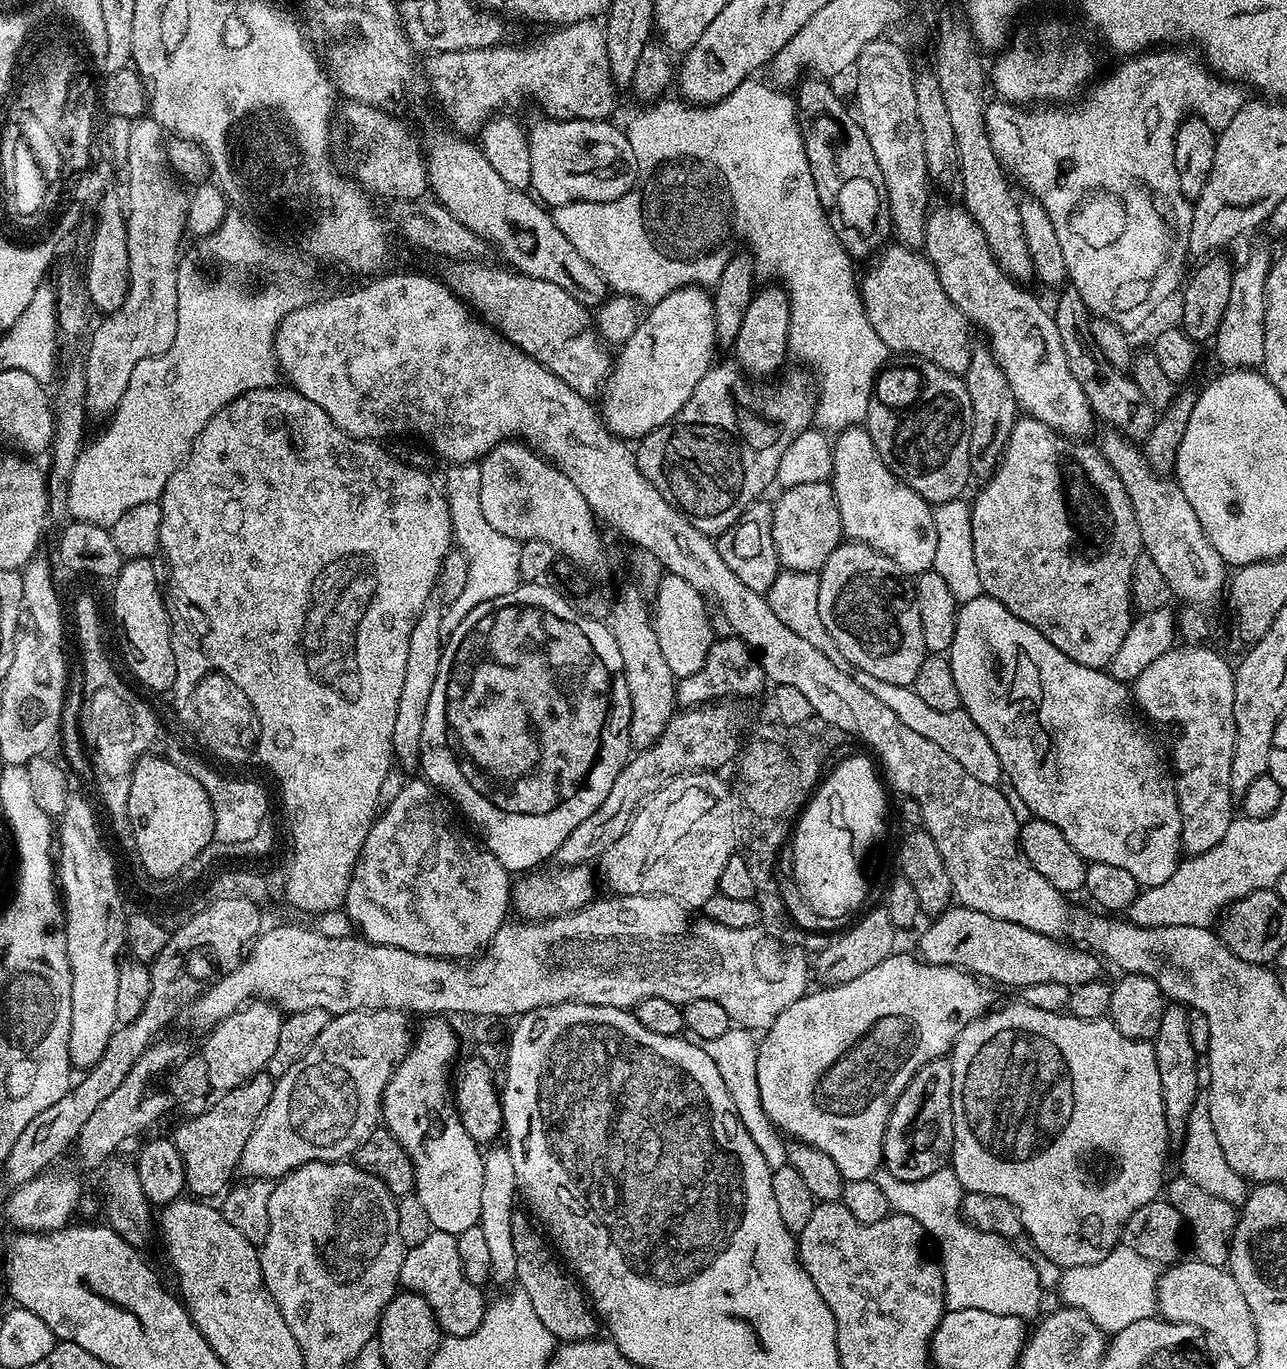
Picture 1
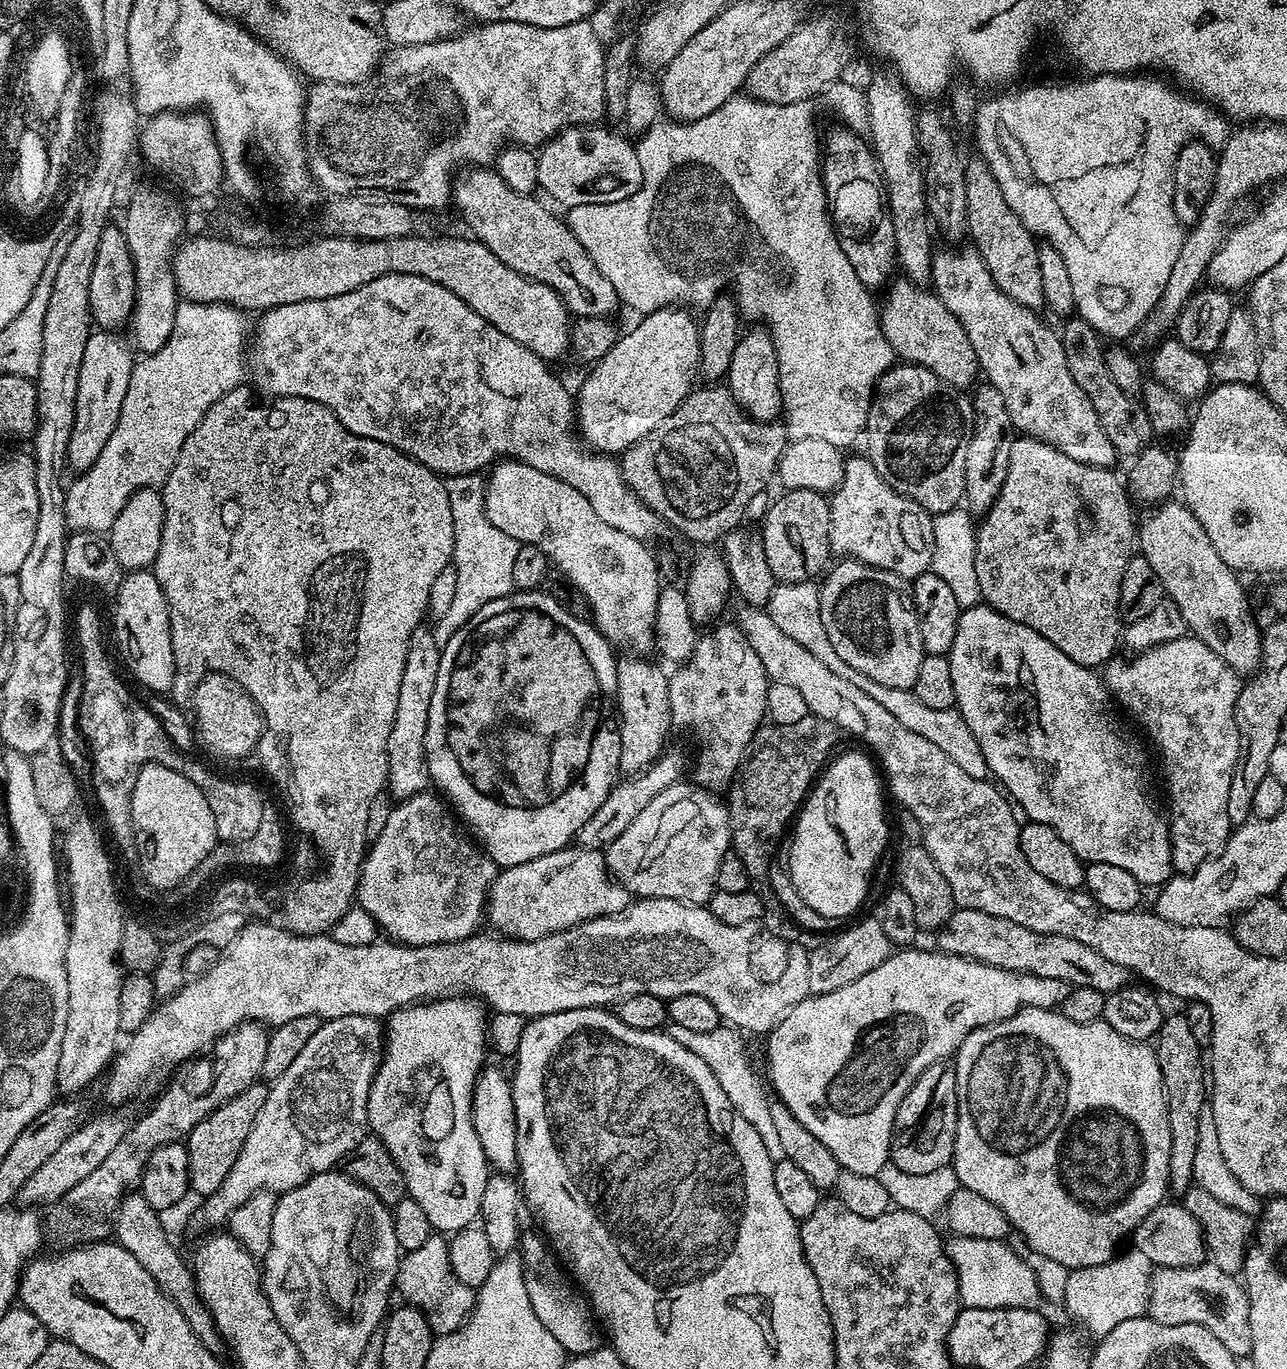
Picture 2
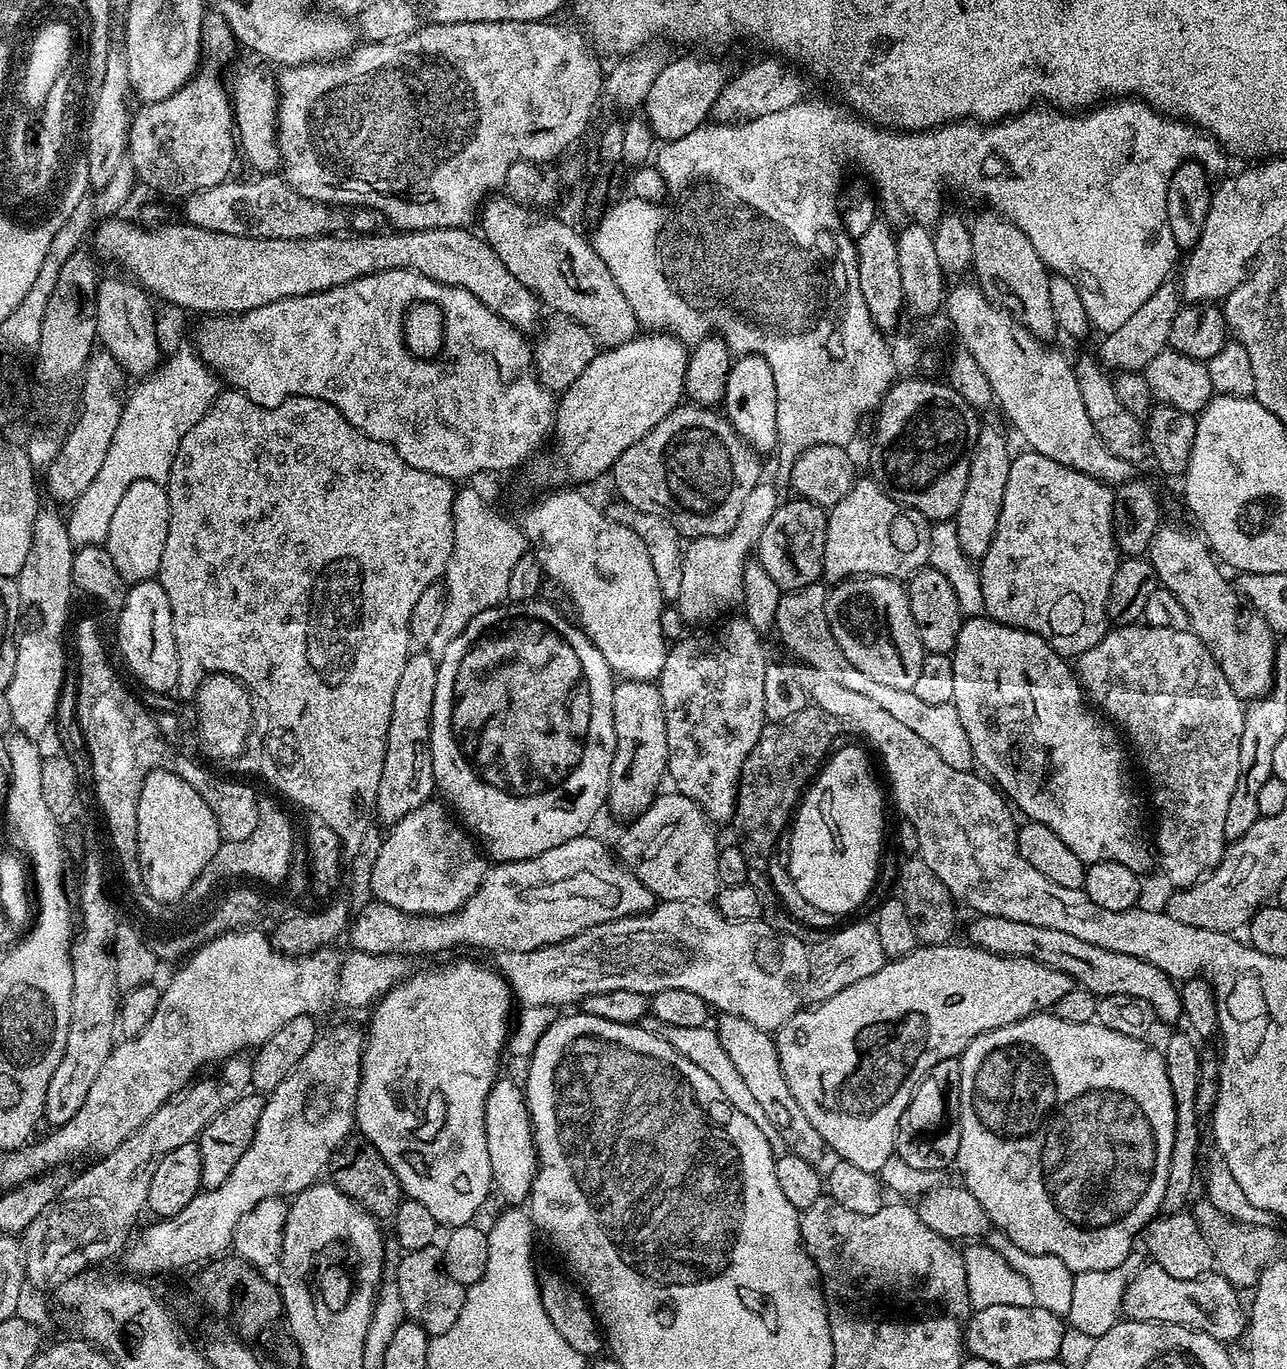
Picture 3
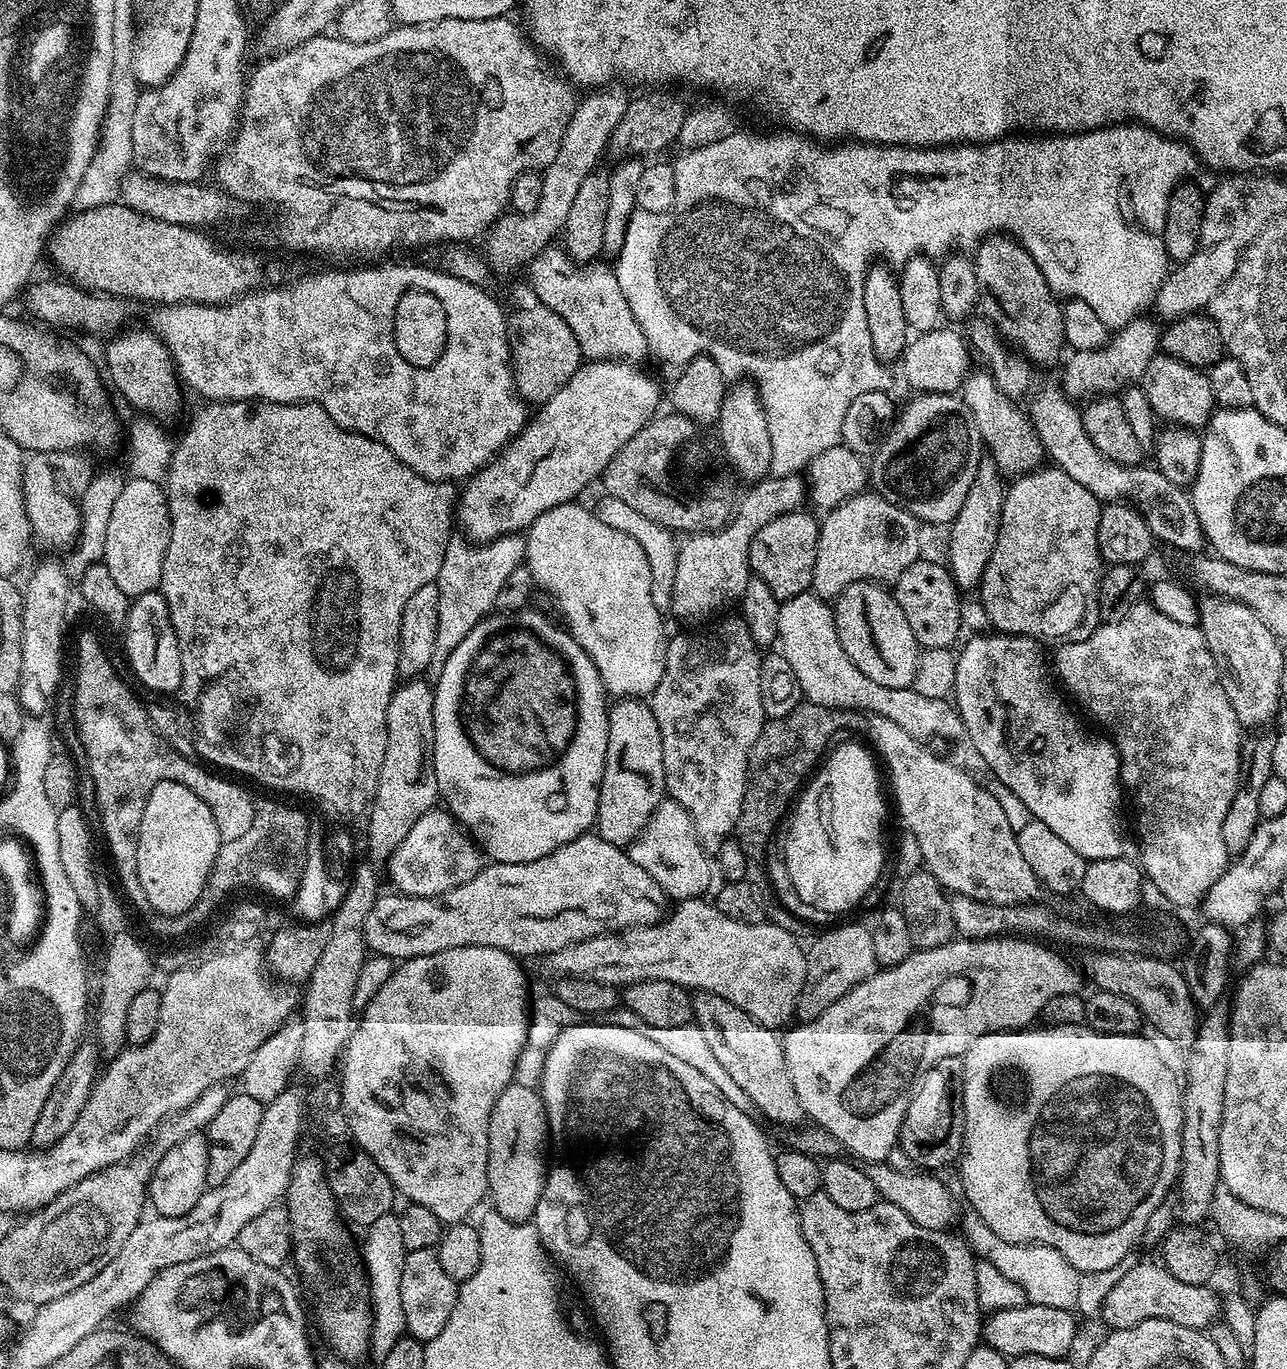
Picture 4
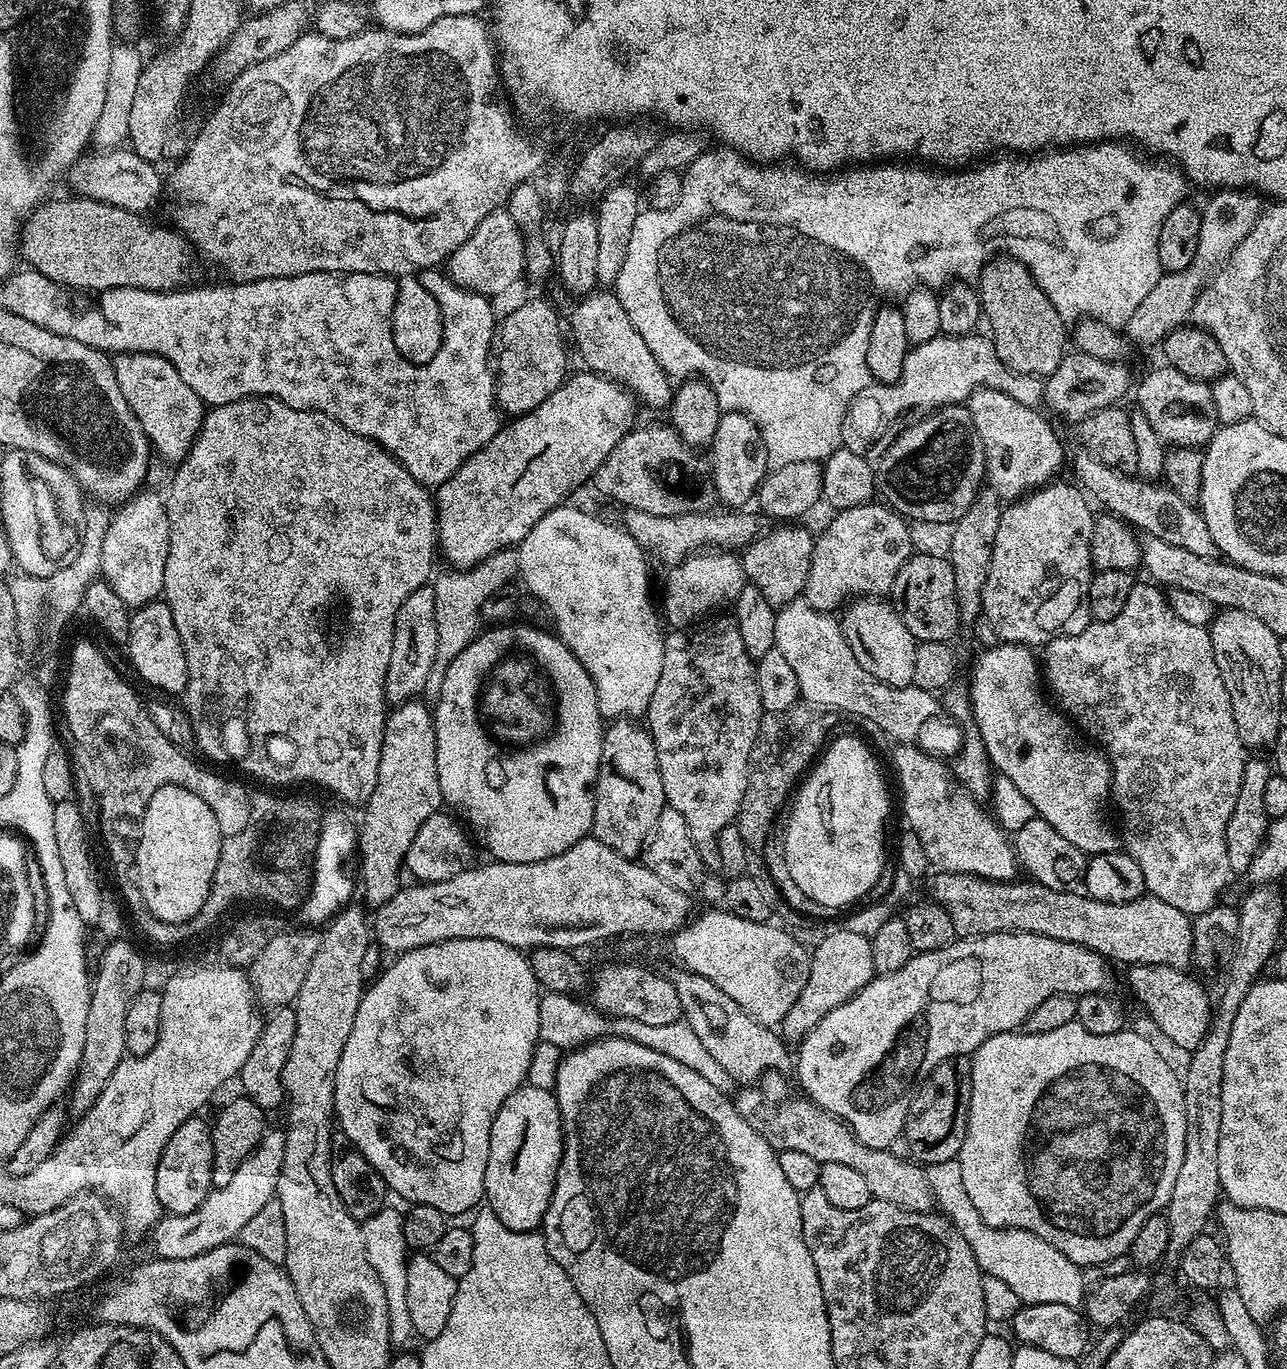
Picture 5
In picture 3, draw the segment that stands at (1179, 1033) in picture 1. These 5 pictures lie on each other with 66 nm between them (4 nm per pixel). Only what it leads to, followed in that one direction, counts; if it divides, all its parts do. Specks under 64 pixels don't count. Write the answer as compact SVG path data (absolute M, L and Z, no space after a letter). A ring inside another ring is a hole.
M1187 1033L1172 1035L1166 1046L1164 1045L1162 1055L1166 1062L1167 1078L1170 1079L1171 1092L1174 1094L1175 1102L1175 1138L1174 1147L1171 1150L1170 1158L1170 1171L1166 1180L1166 1191L1162 1194L1162 1202L1160 1203L1159 1215L1169 1216L1175 1212L1183 1212L1189 1207L1190 1201L1193 1199L1192 1188L1194 1186L1194 1180L1198 1178L1198 1172L1196 1176L1196 1168L1198 1166L1198 1150L1200 1148L1200 1130L1197 1127L1198 1119L1200 1119L1200 1113L1197 1111L1197 1090L1198 1082L1200 1078L1200 1061L1202 1059L1201 1053L1198 1054L1198 1050L1195 1046L1196 1043Z

